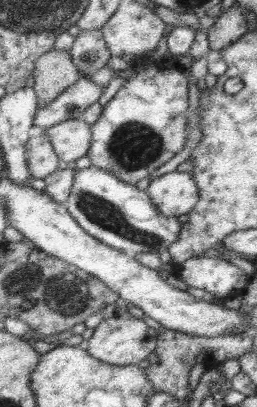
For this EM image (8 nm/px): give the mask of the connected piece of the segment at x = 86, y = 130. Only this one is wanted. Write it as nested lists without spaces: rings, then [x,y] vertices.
[[[82,117],[62,121],[44,130],[60,160],[75,162],[87,155],[93,135],[91,125],[86,123]]]

